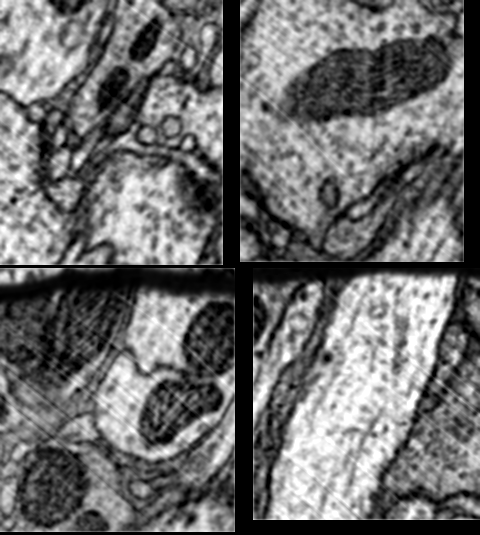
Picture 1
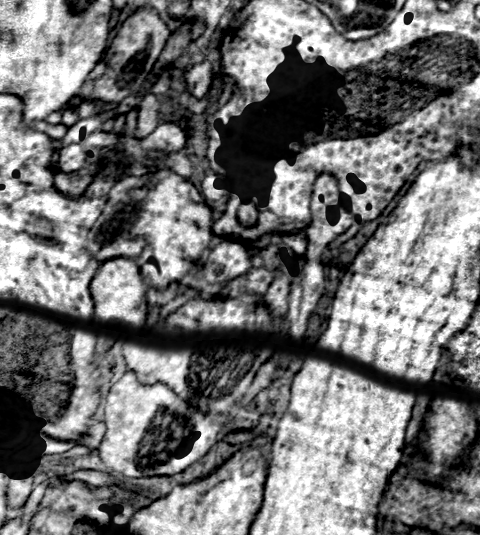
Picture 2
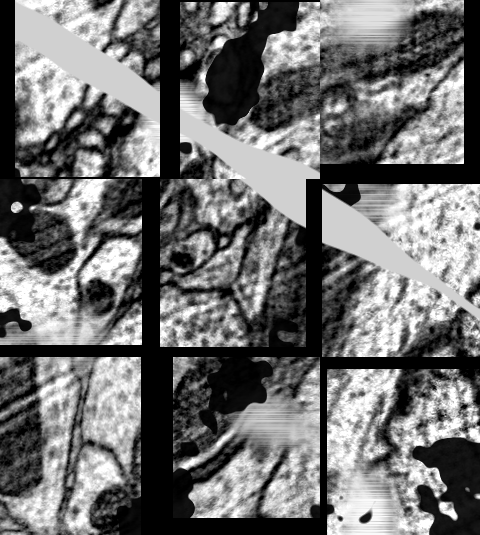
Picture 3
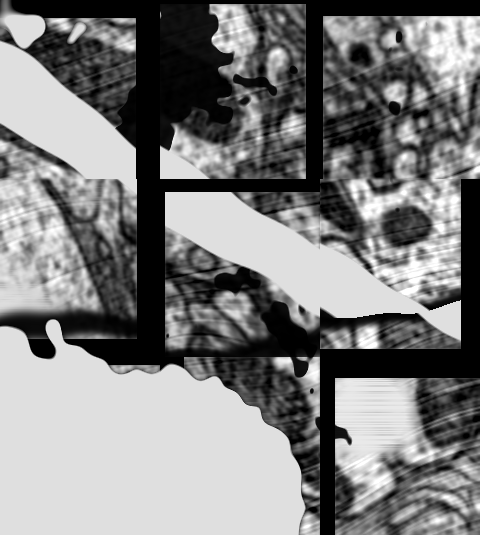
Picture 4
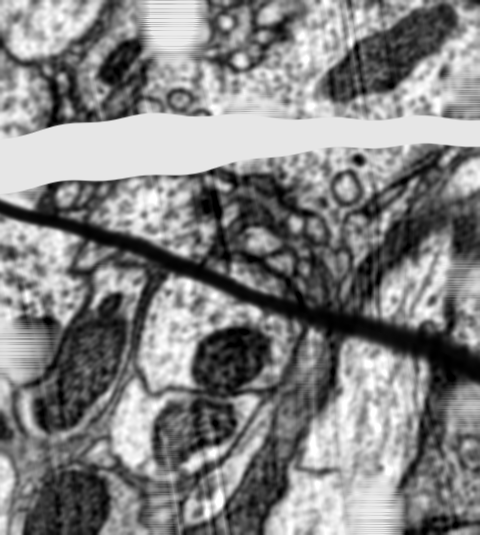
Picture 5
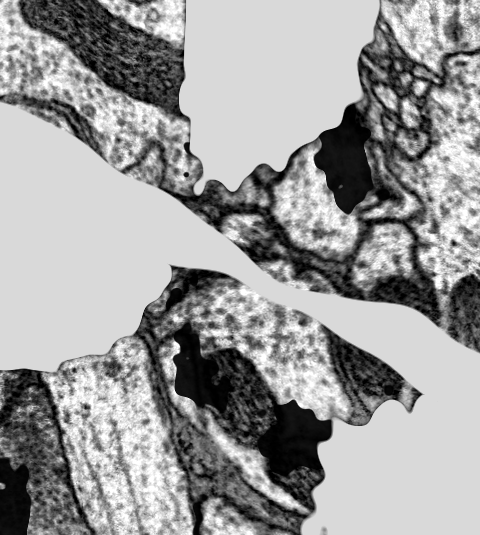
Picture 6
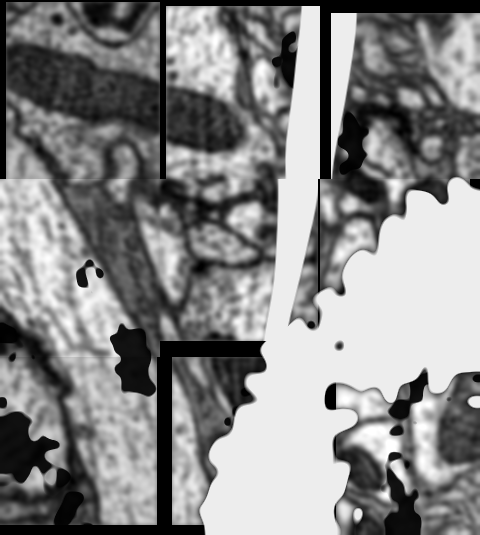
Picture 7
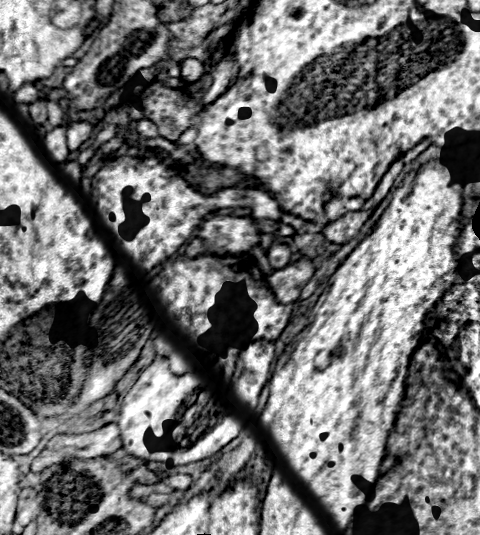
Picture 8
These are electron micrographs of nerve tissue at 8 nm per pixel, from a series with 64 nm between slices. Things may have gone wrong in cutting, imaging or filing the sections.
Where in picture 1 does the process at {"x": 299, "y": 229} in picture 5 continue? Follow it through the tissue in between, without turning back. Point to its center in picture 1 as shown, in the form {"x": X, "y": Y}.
{"x": 283, "y": 236}

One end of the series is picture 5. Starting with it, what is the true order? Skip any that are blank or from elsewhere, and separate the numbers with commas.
5, 1, 8, 6, 2, 4, 7, 3

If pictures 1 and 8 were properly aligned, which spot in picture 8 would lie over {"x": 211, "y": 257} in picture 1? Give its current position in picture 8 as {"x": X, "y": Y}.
{"x": 202, "y": 234}

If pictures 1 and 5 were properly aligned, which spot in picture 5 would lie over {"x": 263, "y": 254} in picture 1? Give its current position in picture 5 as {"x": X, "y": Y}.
{"x": 277, "y": 250}

